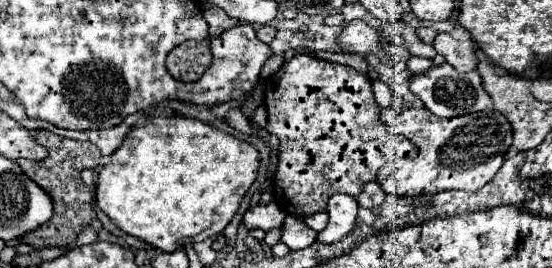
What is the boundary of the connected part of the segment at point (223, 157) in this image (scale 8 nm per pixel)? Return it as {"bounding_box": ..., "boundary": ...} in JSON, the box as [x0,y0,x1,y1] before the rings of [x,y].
{"bounding_box":[96,117,260,251],"boundary":[[[152,117],[146,125],[132,129],[124,143],[110,155],[110,163],[102,167],[96,185],[96,203],[122,231],[160,251],[174,251],[188,243],[222,233],[238,211],[242,197],[254,183],[258,169],[260,151],[252,143],[236,139],[192,117]]]}

